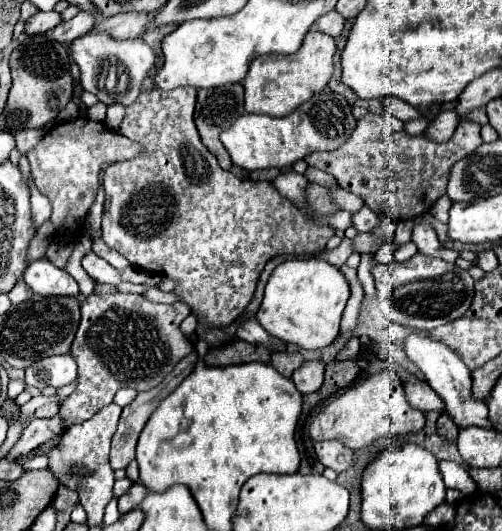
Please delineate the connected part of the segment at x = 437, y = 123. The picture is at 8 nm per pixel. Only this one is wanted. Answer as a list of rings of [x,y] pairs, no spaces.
[[[452,108],[452,110],[442,110],[442,112],[428,124],[428,128],[426,128],[424,134],[426,134],[428,140],[446,142],[446,140],[454,134],[458,122],[460,122],[460,118],[458,118],[458,114],[456,114],[454,108]]]

